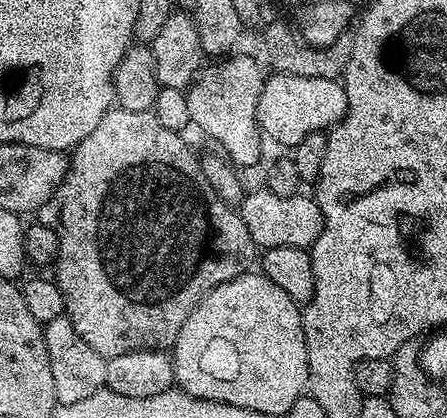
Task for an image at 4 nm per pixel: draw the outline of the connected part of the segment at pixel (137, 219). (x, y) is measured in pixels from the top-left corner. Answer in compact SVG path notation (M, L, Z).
M118 109L108 111L105 117L101 117L101 125L97 125L97 129L93 129L93 133L89 133L89 137L85 137L74 147L73 154L69 159L69 170L66 179L64 179L62 186L55 191L54 198L39 208L37 212L38 222L43 223L46 227L53 228L58 235L59 251L58 257L53 264L53 270L55 270L55 272L53 272L53 278L61 289L61 297L65 299L64 314L67 314L69 321L73 323L73 329L76 329L77 333L80 333L81 337L106 360L133 351L157 351L174 348L177 337L181 333L181 325L185 325L185 321L189 321L189 313L193 313L193 309L197 304L217 285L223 284L225 281L233 280L239 275L246 274L250 270L249 265L252 263L254 255L257 255L255 242L252 241L252 237L249 235L249 229L246 228L243 219L232 204L221 201L221 197L217 197L213 185L209 185L205 172L199 168L200 156L198 154L194 155L194 153L187 148L187 143L183 138L184 136L180 134L180 132L174 131L173 129L165 129L165 125L161 125L161 121L157 121L154 110L142 111L141 113L129 113L128 111L120 111Z

